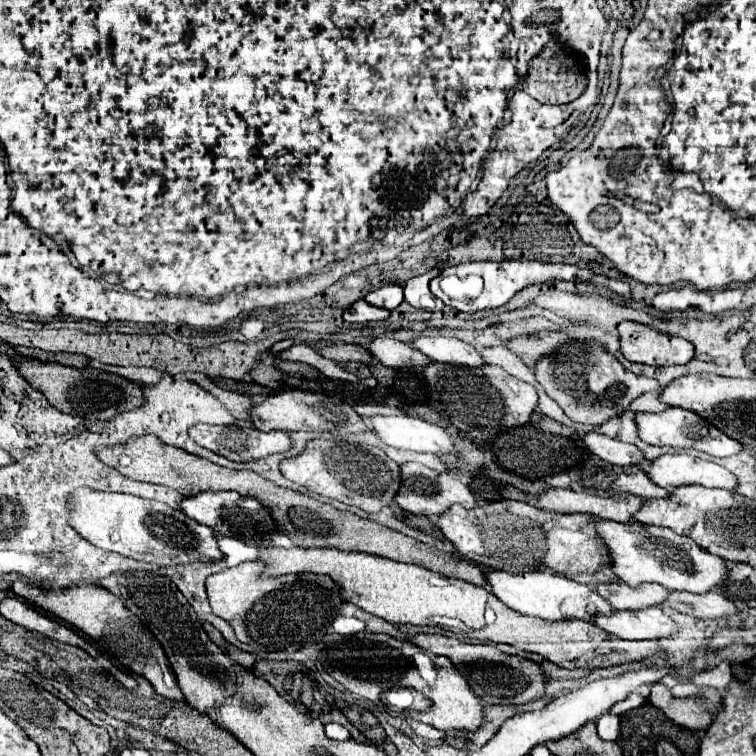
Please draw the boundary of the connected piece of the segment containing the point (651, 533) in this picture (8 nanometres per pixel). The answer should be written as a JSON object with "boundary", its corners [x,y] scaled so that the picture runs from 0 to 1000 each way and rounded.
{"boundary":[[[791,689],[791,705],[799,710],[810,734],[812,758],[831,771],[844,776],[852,771],[870,771],[889,782],[910,784],[939,784],[960,769],[963,745],[926,726],[913,710],[897,708],[878,697],[862,697],[852,692],[817,692],[817,689]]]}

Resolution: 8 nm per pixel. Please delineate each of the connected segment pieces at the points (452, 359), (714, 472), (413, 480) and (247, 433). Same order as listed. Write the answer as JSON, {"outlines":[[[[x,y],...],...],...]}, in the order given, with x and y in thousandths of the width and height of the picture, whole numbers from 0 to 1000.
{"outlines":[[[[553,446],[545,459],[556,462],[579,480],[601,480],[614,485],[638,485],[640,480],[640,472],[624,456],[598,446]]],[[[897,599],[876,602],[865,607],[860,618],[854,612],[852,623],[870,644],[878,647],[892,647],[902,642],[929,642],[971,649],[976,642],[974,628],[968,628],[963,620],[915,602],[897,602]]],[[[534,612],[529,620],[532,620],[532,639],[529,639],[529,649],[524,655],[524,665],[540,679],[579,684],[598,668],[611,668],[616,673],[632,671],[627,652],[593,623],[582,626],[582,623],[574,623],[558,612]]],[[[257,562],[257,565],[249,567],[249,573],[251,573],[251,578],[262,589],[267,589],[267,591],[272,591],[272,594],[278,594],[278,597],[283,597],[283,599],[304,607],[304,610],[312,610],[312,612],[341,610],[341,607],[349,607],[349,604],[354,604],[360,599],[381,597],[386,591],[386,581],[381,578],[378,570],[357,570],[357,573],[349,573],[349,570],[341,570],[341,567],[317,567],[317,565],[310,565],[310,562],[304,562],[304,565],[291,565],[291,562]]]]}

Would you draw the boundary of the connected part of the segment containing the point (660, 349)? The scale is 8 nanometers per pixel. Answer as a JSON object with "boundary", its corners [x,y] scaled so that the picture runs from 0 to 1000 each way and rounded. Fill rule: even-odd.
{"boundary":[[[825,425],[817,430],[817,440],[825,472],[839,480],[884,485],[905,483],[918,472],[918,459],[913,451],[870,440],[849,427]]]}

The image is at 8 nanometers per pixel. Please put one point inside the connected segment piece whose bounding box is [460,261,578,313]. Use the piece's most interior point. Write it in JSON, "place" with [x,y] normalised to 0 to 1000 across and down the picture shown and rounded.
{"place":[664,372]}

